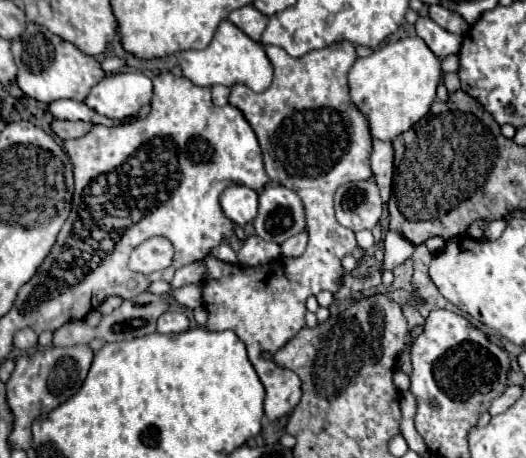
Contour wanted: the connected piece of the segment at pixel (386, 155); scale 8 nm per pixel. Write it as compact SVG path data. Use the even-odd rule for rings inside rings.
M373 140L371 170L381 190L381 198L383 202L387 202L391 196L391 184L393 184L393 144L391 142Z

